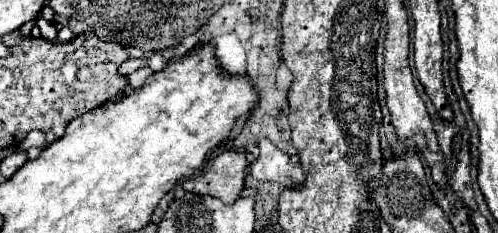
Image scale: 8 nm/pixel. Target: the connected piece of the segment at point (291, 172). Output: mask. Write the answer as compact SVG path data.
M260 138L260 154L250 164L250 176L264 182L276 182L282 186L298 186L304 182L306 174L300 164L294 164L286 152L276 148L270 140Z

